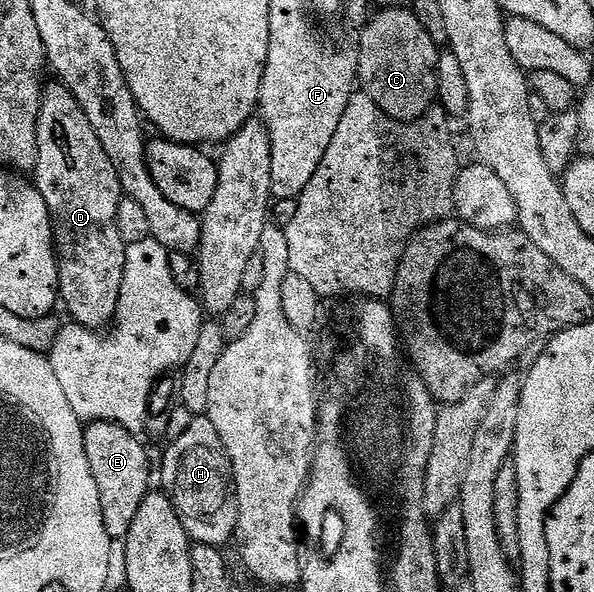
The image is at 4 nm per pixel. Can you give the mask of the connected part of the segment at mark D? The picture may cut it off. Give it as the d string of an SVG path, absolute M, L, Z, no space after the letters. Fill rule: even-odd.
M60 82L52 83L46 83L41 93L41 109L39 110L39 118L37 119L37 167L35 169L37 180L35 179L35 187L39 190L43 202L47 202L49 223L53 225L53 250L57 253L57 290L59 300L63 308L65 304L66 310L73 315L70 316L72 323L82 324L84 328L105 330L110 327L110 324L116 317L117 303L119 302L121 283L123 282L126 245L121 243L119 234L116 232L116 210L123 197L123 192L119 187L117 168L111 162L111 158L107 158L107 154L103 150L99 138L95 138L95 130L91 130L91 122L87 122L83 110L77 105L75 98L66 90L65 85Z

